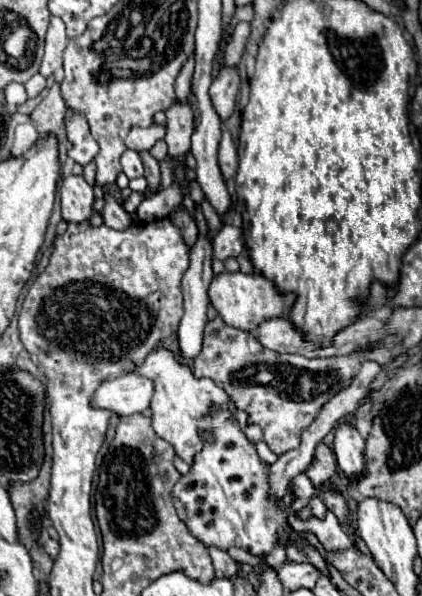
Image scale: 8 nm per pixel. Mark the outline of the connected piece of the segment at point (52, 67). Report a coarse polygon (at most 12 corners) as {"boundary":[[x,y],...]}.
{"boundary":[[51,17],[39,73],[47,79],[63,65],[65,23]]}

